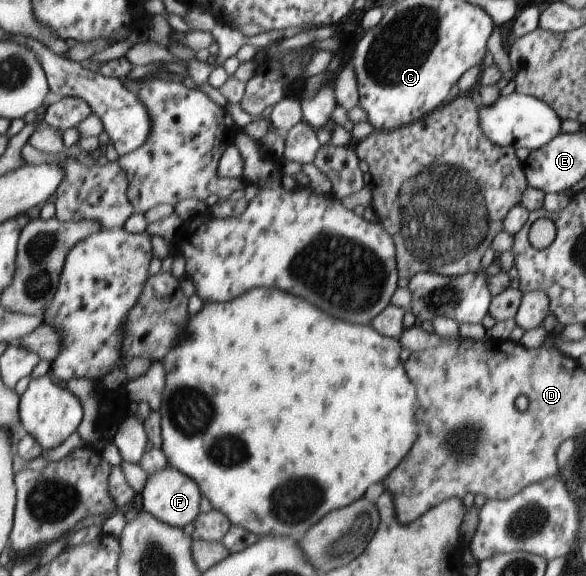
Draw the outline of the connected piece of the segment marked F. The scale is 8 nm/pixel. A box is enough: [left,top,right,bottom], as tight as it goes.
[141,465,203,527]

